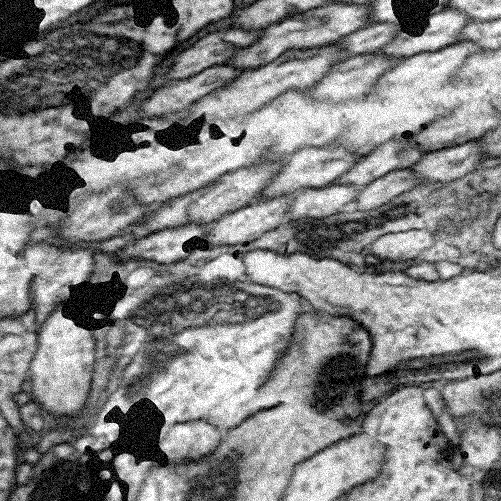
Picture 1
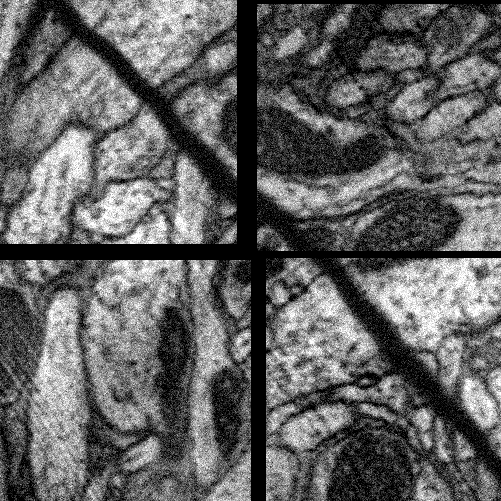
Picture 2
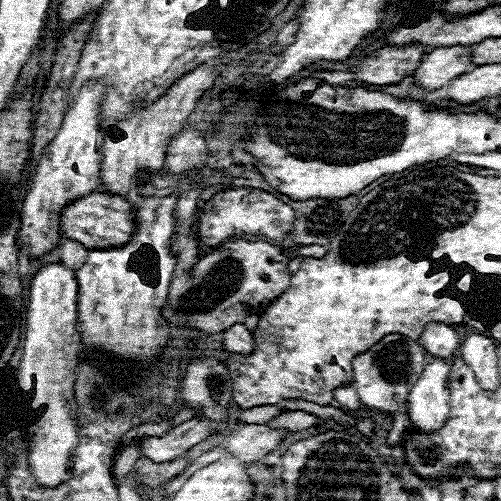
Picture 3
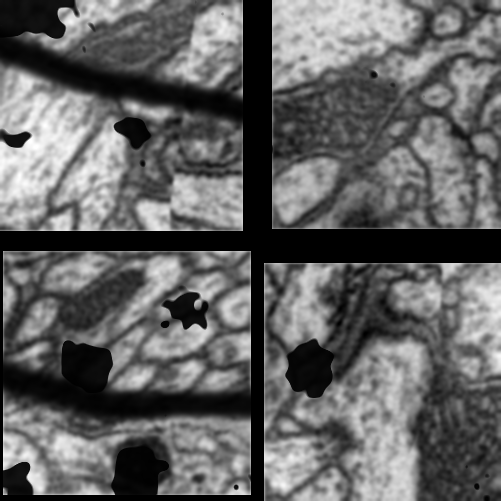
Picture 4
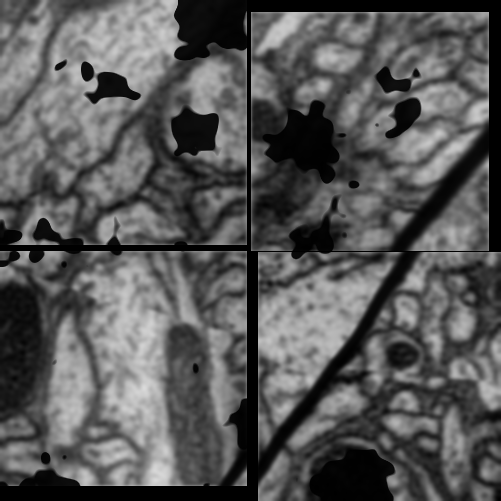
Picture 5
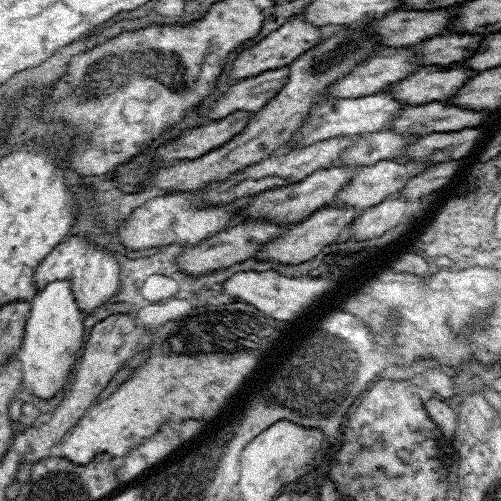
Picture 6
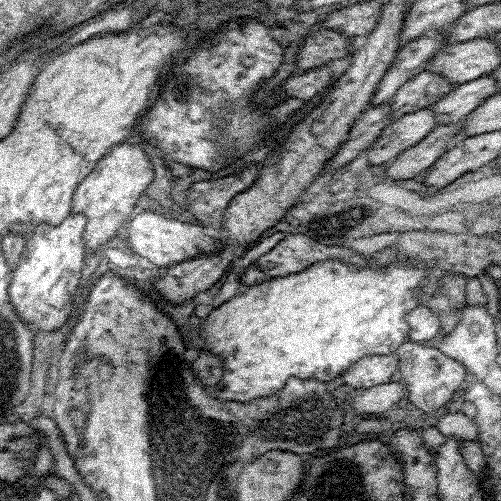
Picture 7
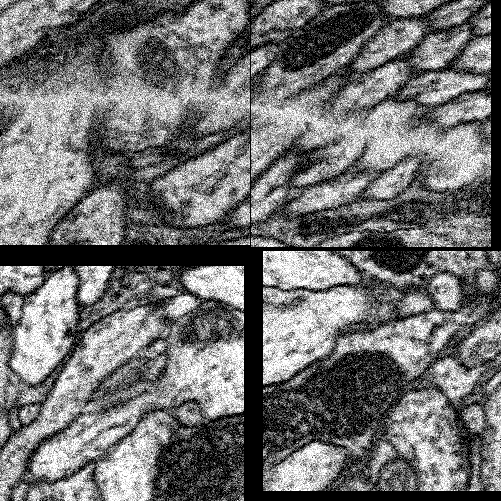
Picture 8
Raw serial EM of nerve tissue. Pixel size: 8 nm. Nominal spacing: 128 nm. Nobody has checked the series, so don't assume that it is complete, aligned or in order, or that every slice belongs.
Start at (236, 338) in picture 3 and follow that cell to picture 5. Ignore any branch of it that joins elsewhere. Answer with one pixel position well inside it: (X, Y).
(242, 353)

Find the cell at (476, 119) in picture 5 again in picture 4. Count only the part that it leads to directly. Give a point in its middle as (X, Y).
(177, 378)

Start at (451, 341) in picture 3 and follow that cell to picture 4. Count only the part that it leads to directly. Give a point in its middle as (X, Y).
(451, 20)

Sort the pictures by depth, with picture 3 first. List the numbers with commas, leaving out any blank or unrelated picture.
3, 2, 5, 7, 4, 8, 6, 1

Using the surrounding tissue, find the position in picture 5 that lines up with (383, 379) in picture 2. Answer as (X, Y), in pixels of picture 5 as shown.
(351, 386)

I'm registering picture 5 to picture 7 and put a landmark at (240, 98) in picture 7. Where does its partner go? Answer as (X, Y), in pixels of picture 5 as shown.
(229, 93)

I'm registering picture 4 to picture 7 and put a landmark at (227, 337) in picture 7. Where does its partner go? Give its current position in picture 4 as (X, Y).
(500, 308)

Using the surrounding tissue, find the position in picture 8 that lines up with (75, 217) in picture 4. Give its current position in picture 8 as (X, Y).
(89, 237)

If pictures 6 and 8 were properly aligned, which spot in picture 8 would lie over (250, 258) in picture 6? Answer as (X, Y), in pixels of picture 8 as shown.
(240, 234)

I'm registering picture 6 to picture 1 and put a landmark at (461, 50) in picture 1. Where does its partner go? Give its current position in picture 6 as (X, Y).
(500, 74)

